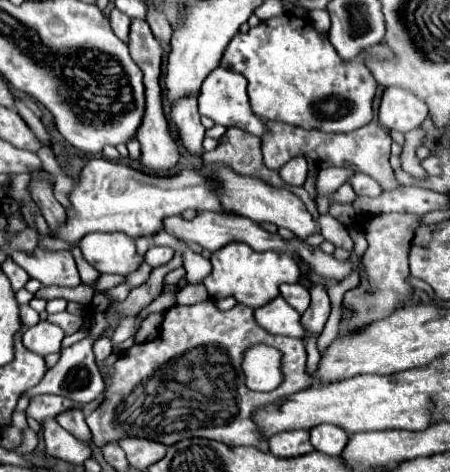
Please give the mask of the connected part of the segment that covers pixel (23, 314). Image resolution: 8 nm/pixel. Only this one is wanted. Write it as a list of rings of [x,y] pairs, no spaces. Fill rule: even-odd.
[[[29,304],[20,305],[19,309],[21,321],[28,328],[36,325],[40,321],[39,313],[32,309]]]

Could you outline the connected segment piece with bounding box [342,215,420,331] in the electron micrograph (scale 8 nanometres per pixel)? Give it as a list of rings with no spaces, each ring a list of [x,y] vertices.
[[[374,215],[364,223],[368,249],[362,261],[364,261],[368,279],[344,295],[344,303],[354,307],[356,315],[342,321],[342,331],[354,331],[358,327],[364,327],[366,323],[372,323],[374,319],[384,319],[400,305],[402,299],[412,297],[414,289],[406,283],[406,277],[410,275],[406,241],[410,239],[410,229],[418,221],[420,219],[414,219],[414,215]]]

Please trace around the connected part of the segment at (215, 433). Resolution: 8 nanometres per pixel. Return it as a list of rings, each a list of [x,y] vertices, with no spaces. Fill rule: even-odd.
[[[212,299],[190,307],[174,305],[172,309],[166,311],[164,323],[160,327],[160,335],[156,339],[140,345],[132,345],[114,363],[112,385],[106,391],[106,399],[100,405],[100,439],[96,439],[94,443],[102,447],[106,441],[116,443],[126,435],[154,439],[164,445],[174,445],[182,439],[192,439],[192,437],[206,437],[220,441],[228,447],[254,445],[260,447],[262,451],[268,451],[268,443],[260,439],[258,427],[252,421],[252,411],[256,407],[270,405],[270,401],[276,401],[278,397],[302,391],[310,385],[312,385],[312,377],[306,373],[304,341],[266,333],[262,327],[258,327],[254,319],[254,311],[250,307],[236,305],[228,311],[220,311]],[[260,343],[276,347],[282,353],[284,383],[270,393],[258,393],[248,389],[242,371],[242,359],[246,349]]]

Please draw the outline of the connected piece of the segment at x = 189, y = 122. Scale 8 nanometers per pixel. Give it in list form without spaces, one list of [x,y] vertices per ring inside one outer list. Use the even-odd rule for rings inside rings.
[[[186,97],[180,99],[172,107],[172,123],[176,125],[178,131],[178,141],[180,145],[194,157],[202,155],[202,141],[204,141],[204,127],[200,123],[200,113],[198,113],[198,103],[196,97]]]

